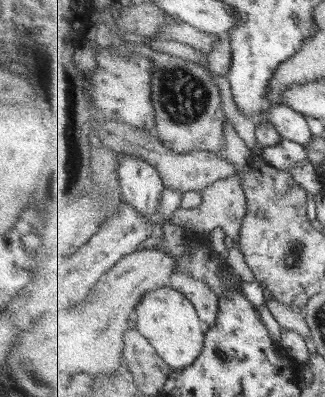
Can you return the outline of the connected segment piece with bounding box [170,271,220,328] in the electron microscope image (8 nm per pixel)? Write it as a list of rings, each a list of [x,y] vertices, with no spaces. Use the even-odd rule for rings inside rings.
[[[179,271],[172,276],[170,286],[190,297],[198,309],[198,315],[208,328],[218,323],[220,297],[207,282],[196,280],[191,273]]]

